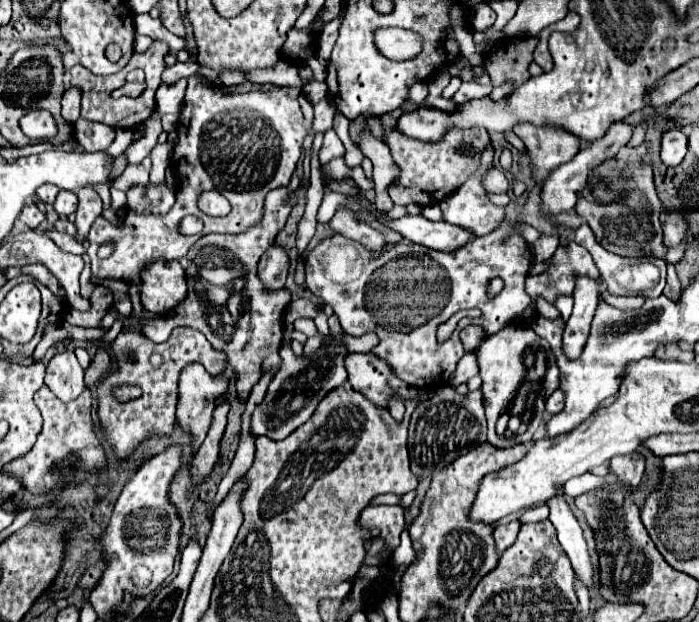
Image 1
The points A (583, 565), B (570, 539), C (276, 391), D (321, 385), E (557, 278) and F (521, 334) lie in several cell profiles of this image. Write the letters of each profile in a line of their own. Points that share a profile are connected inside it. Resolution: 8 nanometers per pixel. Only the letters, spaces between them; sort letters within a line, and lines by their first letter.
A B
C D
E
F

